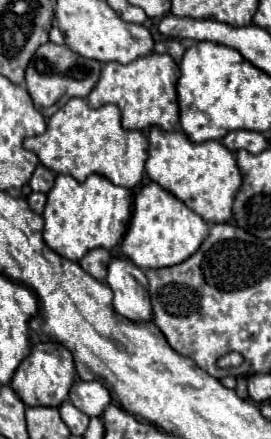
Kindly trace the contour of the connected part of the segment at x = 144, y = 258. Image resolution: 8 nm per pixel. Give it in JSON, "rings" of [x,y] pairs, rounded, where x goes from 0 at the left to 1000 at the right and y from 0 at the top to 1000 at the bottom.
{"rings":[[[583,417],[531,421],[494,458],[494,490],[450,549],[450,576],[517,613],[598,613],[686,595],[768,535],[768,508]]]}

